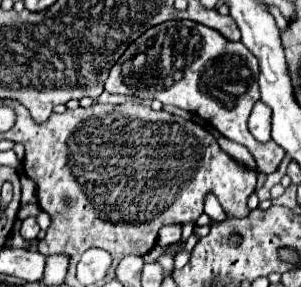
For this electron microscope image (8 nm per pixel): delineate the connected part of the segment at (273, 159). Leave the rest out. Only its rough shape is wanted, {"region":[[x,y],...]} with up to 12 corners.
{"region":[[173,21],[185,49],[179,81],[157,99],[199,115],[245,145],[257,169],[285,151],[247,129],[261,99],[259,65],[243,43]]}

